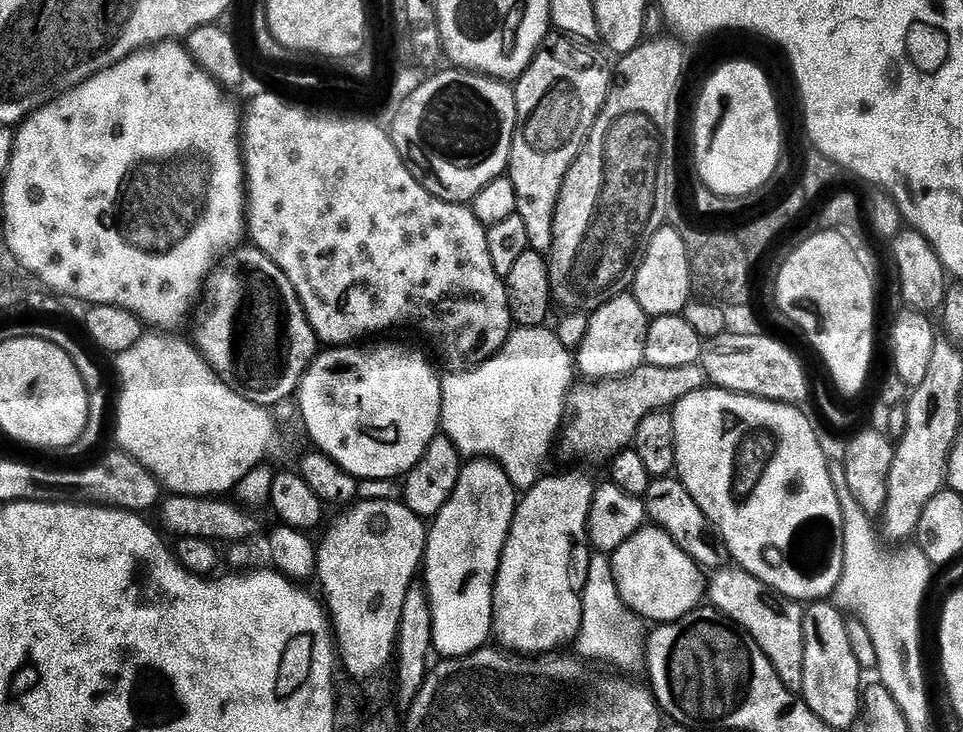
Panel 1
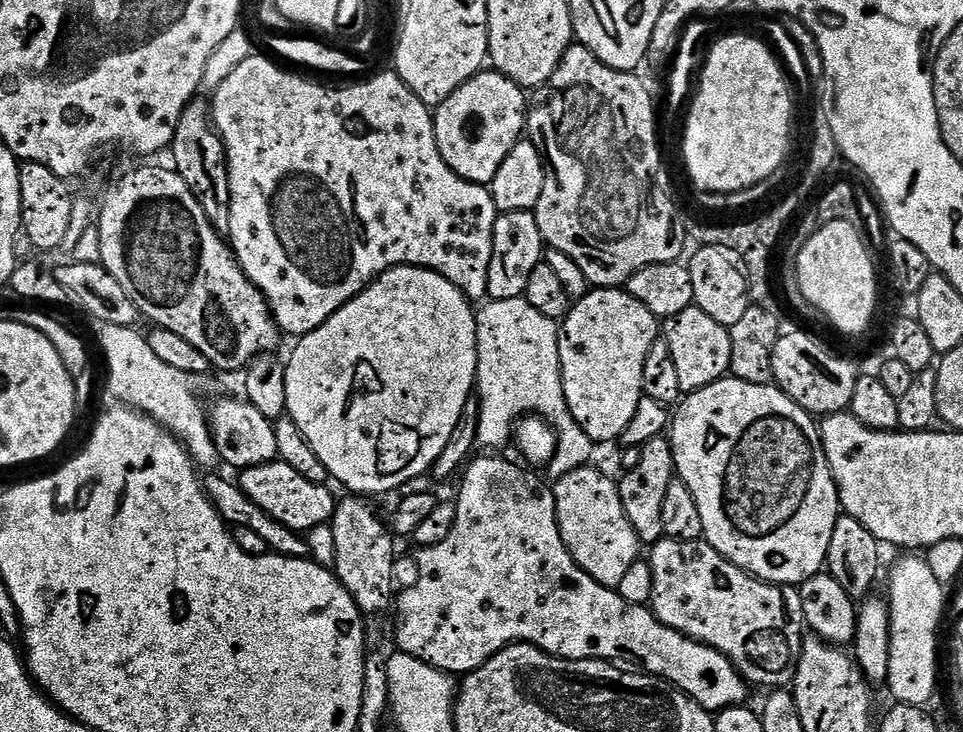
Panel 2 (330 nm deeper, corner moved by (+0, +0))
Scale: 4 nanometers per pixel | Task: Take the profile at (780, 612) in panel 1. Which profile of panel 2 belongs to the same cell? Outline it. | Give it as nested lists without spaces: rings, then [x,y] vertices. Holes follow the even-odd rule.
[[[665,538],[659,540],[657,544],[651,545],[650,552],[652,552],[652,601],[650,601],[650,607],[667,628],[678,630],[684,636],[689,636],[691,640],[698,640],[708,644],[711,648],[717,648],[719,652],[724,653],[740,669],[751,685],[765,684],[765,689],[768,690],[784,690],[795,681],[796,667],[800,661],[800,652],[804,648],[806,639],[804,607],[802,606],[799,587],[781,586],[779,584],[770,584],[766,580],[757,580],[755,576],[745,572],[743,568],[731,564],[721,552],[714,550],[703,539],[682,542],[681,540]]]

